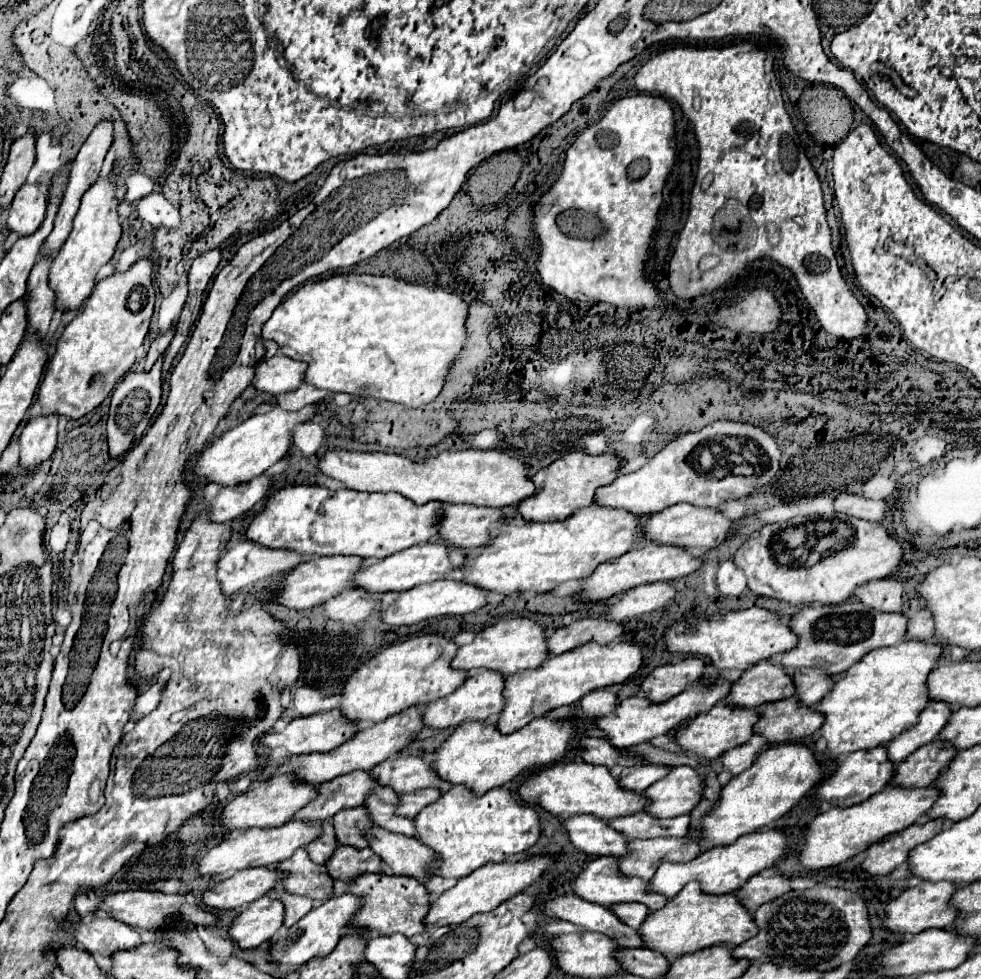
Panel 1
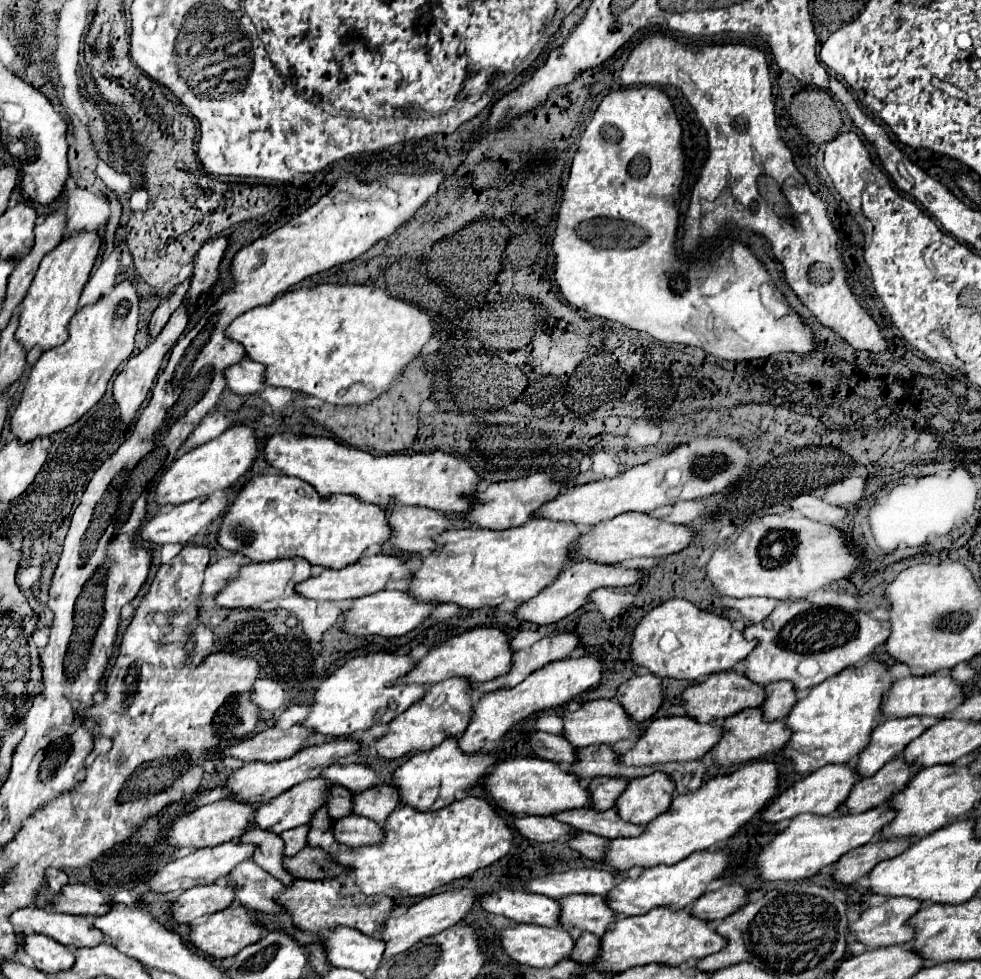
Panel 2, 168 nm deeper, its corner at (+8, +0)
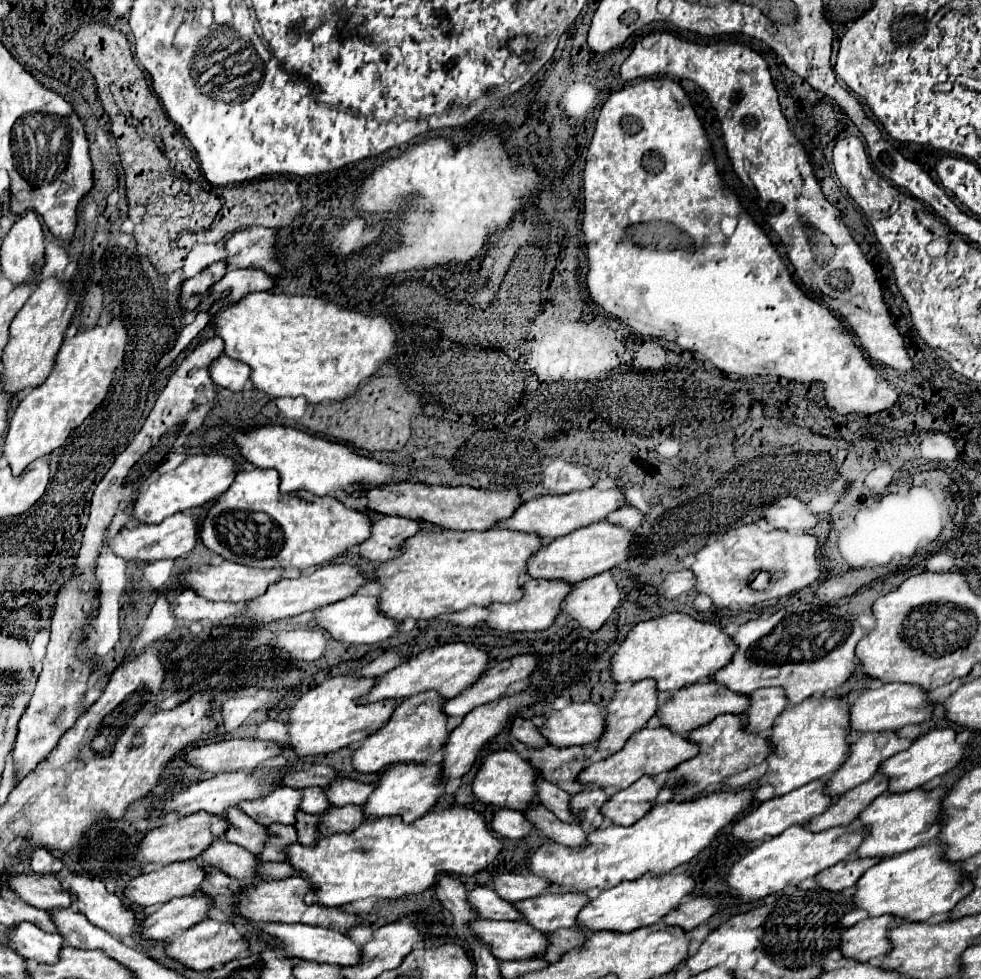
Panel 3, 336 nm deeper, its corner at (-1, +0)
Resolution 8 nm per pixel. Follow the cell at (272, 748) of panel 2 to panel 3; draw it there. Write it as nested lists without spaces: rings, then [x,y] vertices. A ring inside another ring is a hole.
[[[223,740],[193,748],[185,754],[185,762],[207,774],[219,772],[251,772],[265,760],[277,756],[281,746],[267,740]]]

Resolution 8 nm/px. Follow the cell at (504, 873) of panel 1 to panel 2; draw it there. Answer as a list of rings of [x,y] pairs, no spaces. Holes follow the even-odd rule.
[[[458,888],[458,890],[448,890],[448,892],[440,892],[440,894],[432,894],[432,896],[426,896],[422,898],[420,902],[412,904],[406,914],[400,914],[400,916],[392,916],[388,918],[386,922],[386,928],[382,932],[382,940],[386,942],[386,952],[384,956],[390,958],[390,956],[396,956],[408,948],[412,948],[414,944],[418,944],[422,938],[428,938],[428,936],[436,936],[440,934],[442,930],[450,928],[450,926],[456,926],[474,906],[474,902],[478,900],[476,892],[472,888]]]

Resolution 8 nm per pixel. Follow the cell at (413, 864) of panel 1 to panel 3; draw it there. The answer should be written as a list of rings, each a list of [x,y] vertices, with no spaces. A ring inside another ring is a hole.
[[[347,804],[347,806],[333,806],[329,812],[323,812],[317,822],[317,830],[323,836],[331,836],[337,832],[351,832],[357,828],[357,824],[363,822],[361,806]]]

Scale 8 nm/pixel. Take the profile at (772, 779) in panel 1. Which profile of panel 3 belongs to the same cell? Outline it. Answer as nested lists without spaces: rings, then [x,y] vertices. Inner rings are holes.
[[[721,790],[691,802],[657,804],[629,828],[609,824],[591,830],[587,834],[587,844],[581,848],[569,848],[555,842],[543,844],[529,856],[527,868],[531,874],[559,886],[561,892],[587,892],[591,888],[605,890],[617,886],[621,880],[637,880],[645,874],[661,876],[707,848],[723,826],[751,806],[751,800],[753,790]]]

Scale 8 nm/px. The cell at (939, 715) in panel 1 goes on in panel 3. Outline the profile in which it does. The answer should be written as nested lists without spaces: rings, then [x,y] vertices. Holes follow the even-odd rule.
[[[865,732],[861,738],[849,744],[849,754],[841,768],[825,780],[825,792],[829,796],[841,796],[843,792],[869,780],[879,764],[889,756],[911,746],[911,740],[897,738],[895,732]]]

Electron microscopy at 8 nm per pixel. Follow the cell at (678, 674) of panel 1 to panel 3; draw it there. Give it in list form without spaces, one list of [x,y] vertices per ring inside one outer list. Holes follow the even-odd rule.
[[[639,680],[635,682],[629,690],[621,688],[617,690],[615,698],[609,702],[609,706],[605,708],[603,716],[605,716],[605,732],[601,736],[601,740],[597,742],[599,752],[607,750],[607,752],[617,752],[623,748],[623,744],[627,742],[627,738],[635,732],[639,732],[641,728],[645,728],[645,724],[649,722],[649,718],[657,712],[657,688],[655,688],[655,680]]]

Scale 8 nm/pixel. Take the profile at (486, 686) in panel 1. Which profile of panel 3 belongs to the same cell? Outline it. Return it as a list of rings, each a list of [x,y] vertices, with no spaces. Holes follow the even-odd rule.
[[[423,692],[411,696],[409,700],[399,702],[387,724],[383,724],[381,730],[367,736],[365,742],[361,742],[359,748],[353,752],[353,768],[361,774],[371,774],[379,772],[389,764],[425,762],[429,756],[441,750],[447,740],[447,728],[445,728],[447,716],[443,714],[443,704],[445,700],[437,696],[437,692]]]

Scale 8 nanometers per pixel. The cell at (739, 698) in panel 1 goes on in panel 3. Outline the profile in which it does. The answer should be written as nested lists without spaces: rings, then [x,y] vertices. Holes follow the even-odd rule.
[[[707,682],[707,684],[693,684],[693,686],[685,686],[681,690],[677,690],[669,702],[665,702],[663,706],[659,706],[657,716],[661,720],[661,724],[665,728],[669,728],[671,732],[677,734],[685,734],[691,732],[703,724],[709,724],[715,716],[721,714],[743,714],[749,706],[749,698],[731,692],[729,688],[715,684],[715,682]]]

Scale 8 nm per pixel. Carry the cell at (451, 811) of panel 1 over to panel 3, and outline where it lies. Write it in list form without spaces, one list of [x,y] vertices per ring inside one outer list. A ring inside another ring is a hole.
[[[445,808],[405,824],[399,816],[363,822],[353,832],[319,838],[315,846],[289,844],[287,862],[311,880],[305,904],[341,906],[359,898],[401,898],[425,892],[441,874],[471,876],[483,870],[501,852],[501,840],[493,836],[483,816],[471,808]]]

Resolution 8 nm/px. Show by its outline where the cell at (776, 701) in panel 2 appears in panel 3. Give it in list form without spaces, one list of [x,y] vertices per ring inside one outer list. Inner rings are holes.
[[[759,688],[749,694],[749,708],[745,710],[745,730],[761,734],[771,730],[775,718],[785,710],[787,698],[781,688]]]

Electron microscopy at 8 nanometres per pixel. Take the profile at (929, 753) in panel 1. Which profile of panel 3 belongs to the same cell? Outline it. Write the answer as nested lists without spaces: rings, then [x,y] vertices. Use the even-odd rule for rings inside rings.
[[[875,774],[871,780],[839,796],[833,806],[829,806],[821,816],[809,820],[805,828],[811,832],[821,832],[833,826],[849,826],[885,790],[887,790],[887,778],[883,774]]]

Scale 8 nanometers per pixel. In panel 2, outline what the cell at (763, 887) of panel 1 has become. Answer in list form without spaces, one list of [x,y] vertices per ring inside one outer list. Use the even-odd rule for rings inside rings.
[[[730,884],[722,886],[716,892],[706,892],[704,896],[700,896],[692,904],[690,912],[704,920],[722,920],[728,918],[738,908],[746,906],[746,902],[748,902],[748,890],[740,884]]]

